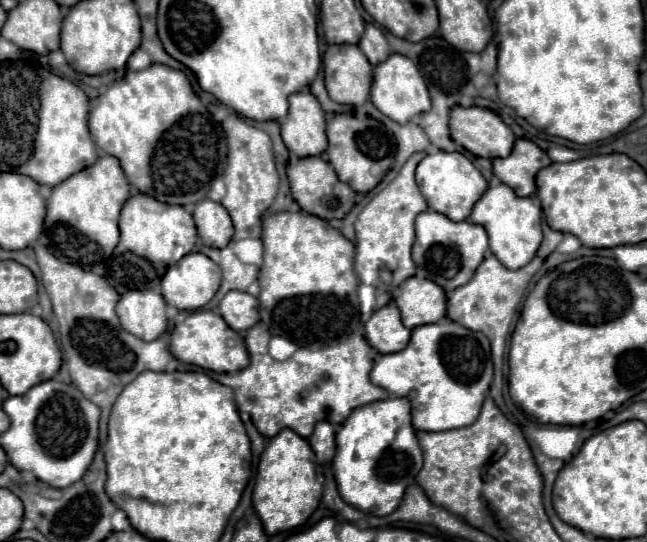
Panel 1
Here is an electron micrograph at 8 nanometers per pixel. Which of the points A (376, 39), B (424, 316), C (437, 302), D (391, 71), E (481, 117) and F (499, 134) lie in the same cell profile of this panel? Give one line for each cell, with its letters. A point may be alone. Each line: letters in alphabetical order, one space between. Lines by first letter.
A
B C
D
E F

